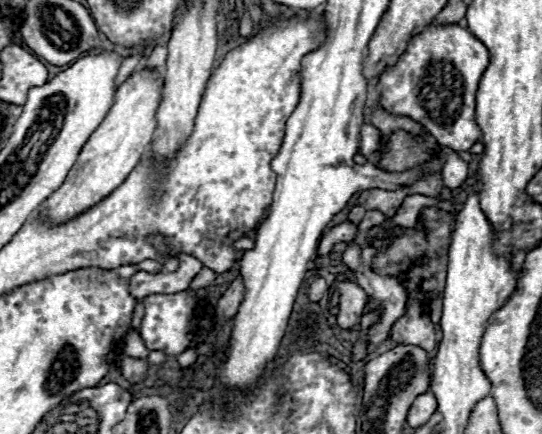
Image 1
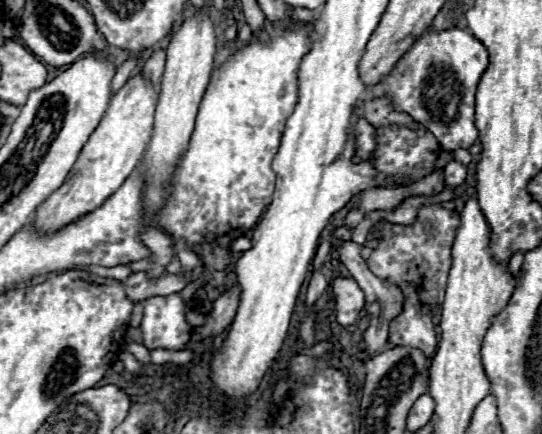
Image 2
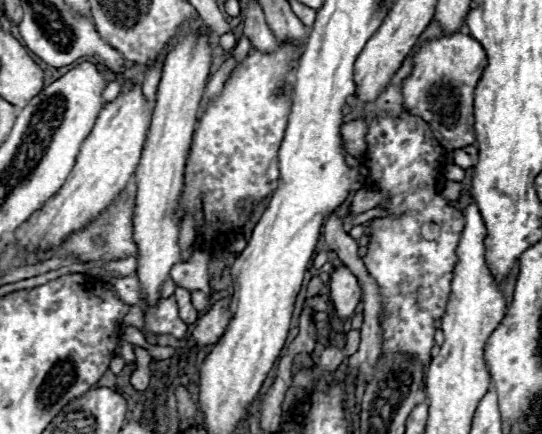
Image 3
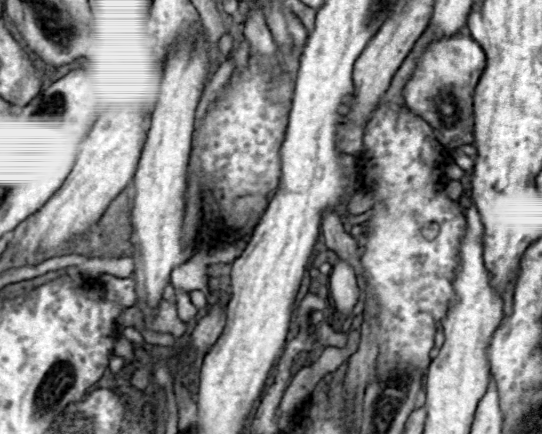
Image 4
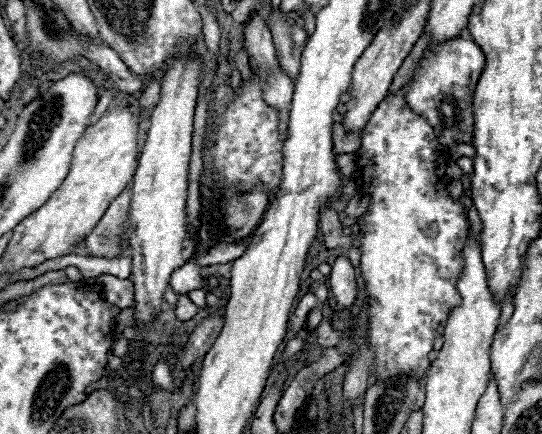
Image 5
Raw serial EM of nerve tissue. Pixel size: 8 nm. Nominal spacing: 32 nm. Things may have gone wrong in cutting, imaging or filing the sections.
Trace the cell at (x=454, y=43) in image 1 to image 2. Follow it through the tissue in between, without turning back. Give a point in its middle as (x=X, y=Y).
(x=436, y=82)

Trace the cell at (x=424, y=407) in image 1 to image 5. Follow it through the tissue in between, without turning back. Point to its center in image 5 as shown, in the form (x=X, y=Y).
(x=413, y=429)

